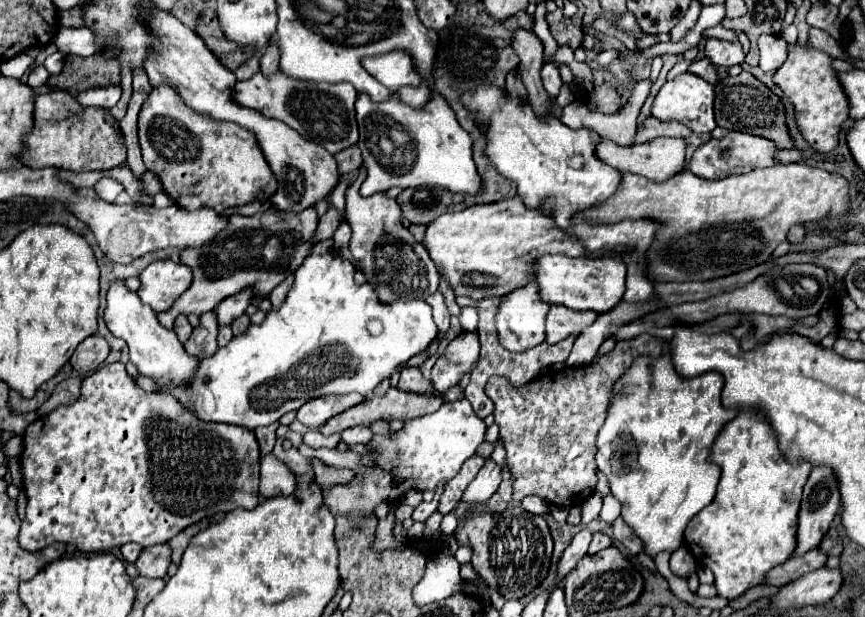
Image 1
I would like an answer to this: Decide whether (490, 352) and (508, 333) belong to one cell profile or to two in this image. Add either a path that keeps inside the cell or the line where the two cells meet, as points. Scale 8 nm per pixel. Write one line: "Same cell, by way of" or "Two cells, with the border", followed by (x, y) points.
Two cells, with the border (500, 299), (494, 325), (497, 329), (499, 342), (505, 350), (523, 353), (545, 341)

